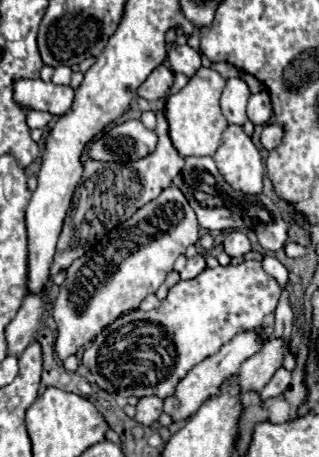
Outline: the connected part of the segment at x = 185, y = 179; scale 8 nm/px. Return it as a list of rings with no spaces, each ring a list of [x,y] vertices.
[[[186,157],[186,165],[180,171],[180,175],[176,175],[174,185],[190,201],[192,209],[198,215],[200,227],[204,227],[208,231],[246,229],[246,227],[250,227],[258,235],[260,245],[266,245],[264,249],[276,253],[276,251],[280,251],[284,247],[286,237],[288,237],[288,225],[282,219],[278,207],[264,193],[260,193],[260,195],[246,195],[246,193],[234,191],[224,181],[224,177],[220,175],[220,171],[218,171],[218,167],[216,167],[212,157]]]

